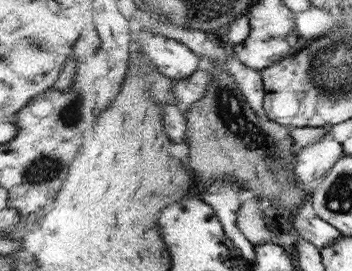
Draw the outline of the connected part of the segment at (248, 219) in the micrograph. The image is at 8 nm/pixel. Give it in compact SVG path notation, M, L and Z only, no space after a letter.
M254 197L243 202L241 214L239 214L239 228L253 244L259 246L267 243L275 243L275 234L269 230L265 219L265 210L269 207L269 200L262 197Z

